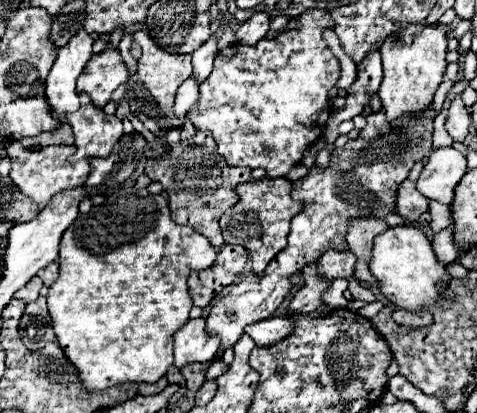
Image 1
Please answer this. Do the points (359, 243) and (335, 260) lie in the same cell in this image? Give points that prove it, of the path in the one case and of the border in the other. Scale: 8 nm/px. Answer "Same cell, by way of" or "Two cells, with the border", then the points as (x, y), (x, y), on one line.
Two cells, with the border (347, 248), (350, 248), (350, 251), (352, 251), (352, 253), (357, 257), (353, 276)

